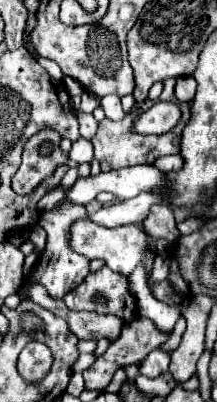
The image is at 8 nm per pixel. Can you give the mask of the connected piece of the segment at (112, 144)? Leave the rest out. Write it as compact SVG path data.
M166 79L164 81L164 91L160 95L162 101L174 101L180 111L182 111L182 119L178 121L178 125L164 133L164 135L140 135L140 133L134 133L132 131L132 123L144 113L150 109L150 105L154 105L154 101L146 99L138 109L126 113L126 117L122 121L110 121L110 119L104 119L98 127L98 133L94 135L92 139L92 145L94 145L94 159L100 163L102 171L112 171L112 169L122 169L122 167L132 167L132 165L138 165L138 163L152 163L156 157L162 157L162 155L172 155L172 153L178 153L178 143L180 143L180 137L182 137L182 127L184 123L190 119L190 105L188 103L180 103L176 97L174 97L174 83L176 79Z

